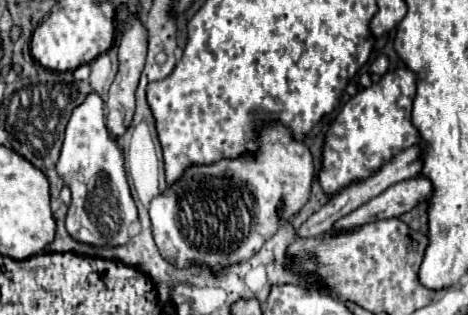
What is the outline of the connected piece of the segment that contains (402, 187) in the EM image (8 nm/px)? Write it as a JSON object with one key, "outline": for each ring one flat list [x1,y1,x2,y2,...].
{"outline":[[417,174,409,180,389,186,371,202,359,206,359,210,353,210,351,214,339,218,333,230,349,230,385,218,399,218,405,212,413,210,417,204,427,202,427,198,431,198,431,182,427,182,423,174]]}

